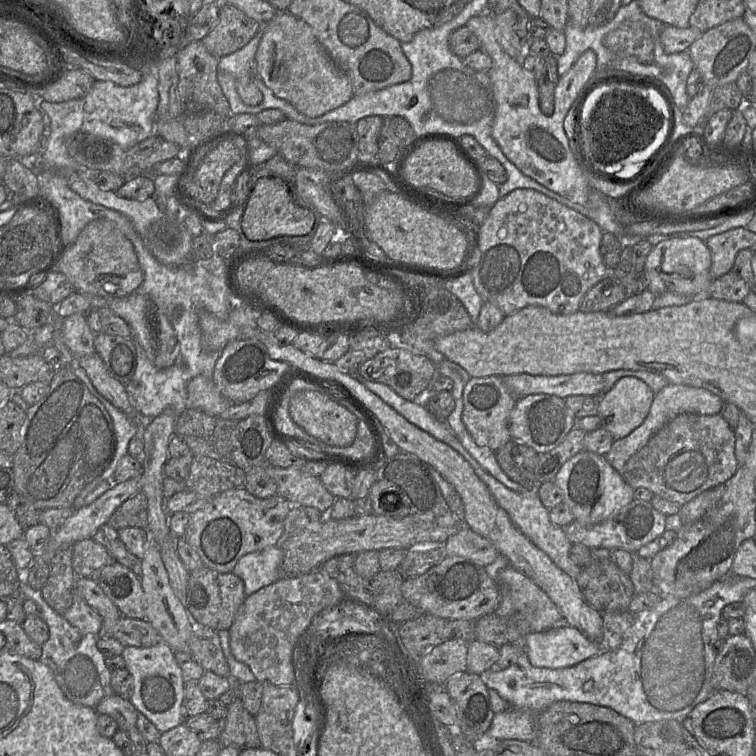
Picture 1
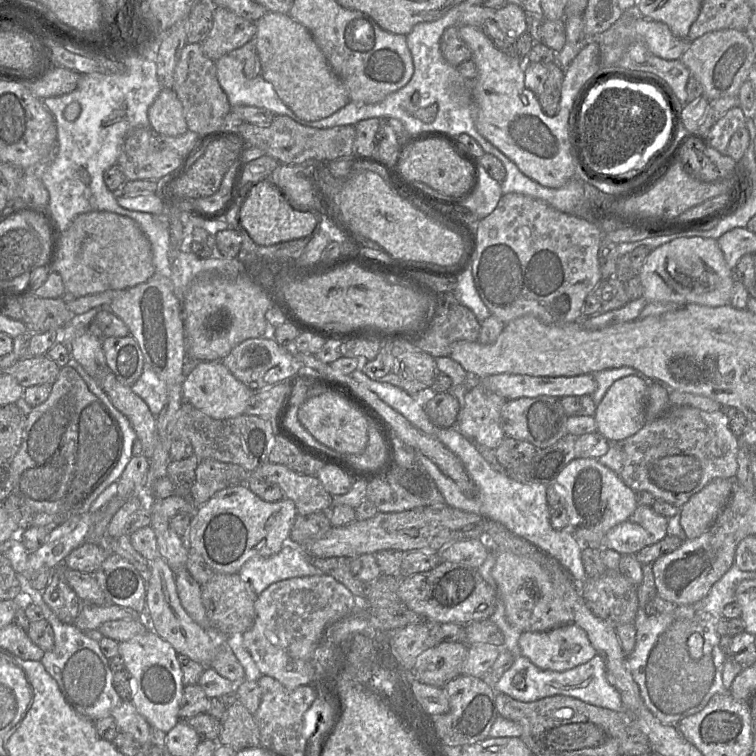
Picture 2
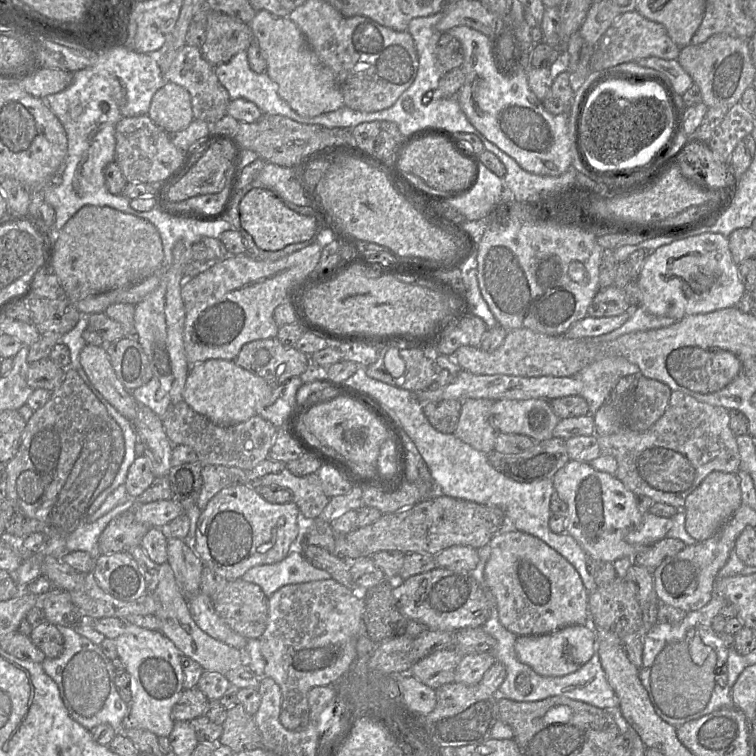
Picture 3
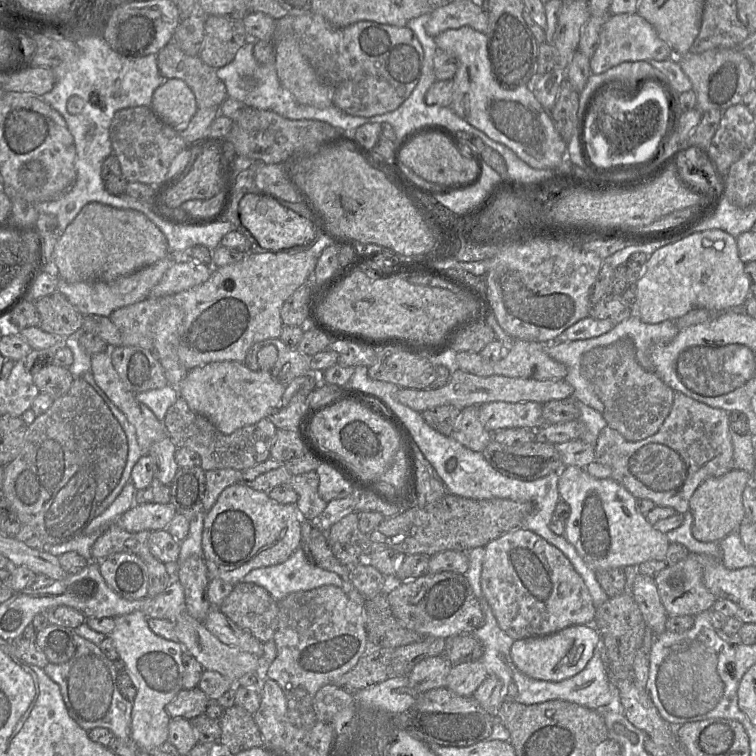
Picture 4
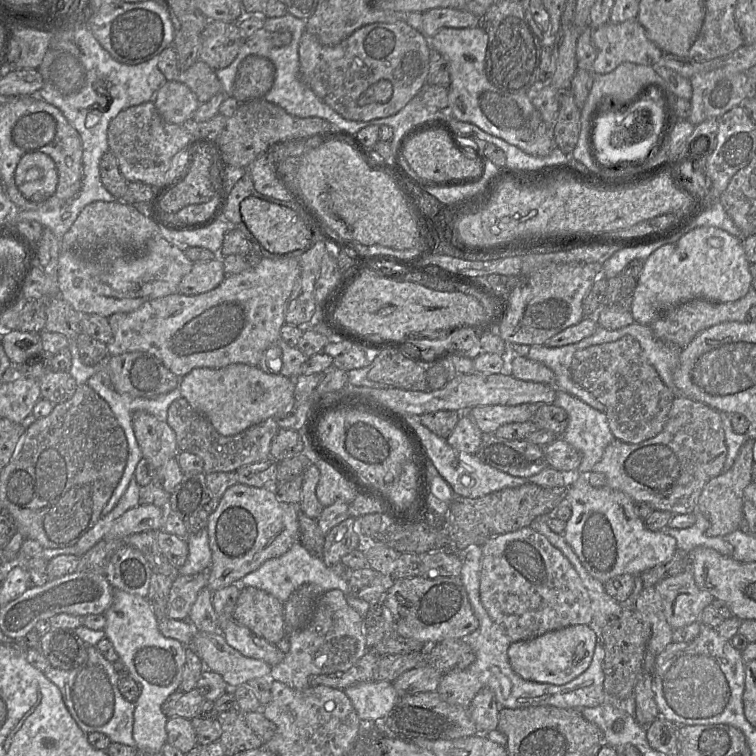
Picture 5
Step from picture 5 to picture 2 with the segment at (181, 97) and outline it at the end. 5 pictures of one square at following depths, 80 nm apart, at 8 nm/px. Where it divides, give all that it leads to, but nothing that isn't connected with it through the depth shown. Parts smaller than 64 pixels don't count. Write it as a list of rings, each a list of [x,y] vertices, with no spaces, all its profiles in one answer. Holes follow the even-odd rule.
[[[161,89],[148,110],[148,118],[155,134],[176,137],[188,131],[182,104],[173,89]]]

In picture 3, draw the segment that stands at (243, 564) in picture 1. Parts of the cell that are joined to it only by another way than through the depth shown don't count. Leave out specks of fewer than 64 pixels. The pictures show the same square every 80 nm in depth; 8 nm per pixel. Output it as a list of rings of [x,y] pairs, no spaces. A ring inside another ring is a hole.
[[[295,547],[283,560],[257,565],[245,572],[241,579],[261,587],[267,597],[288,584],[298,584],[317,580],[331,579],[331,575],[314,567]]]

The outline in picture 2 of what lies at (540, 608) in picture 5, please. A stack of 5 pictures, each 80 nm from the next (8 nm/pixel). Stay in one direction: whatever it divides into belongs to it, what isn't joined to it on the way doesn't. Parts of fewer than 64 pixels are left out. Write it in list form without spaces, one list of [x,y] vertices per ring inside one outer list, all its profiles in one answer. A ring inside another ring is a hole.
[[[495,550],[496,562],[492,568],[501,599],[505,606],[507,621],[521,632],[544,632],[568,623],[573,623],[574,614],[571,608],[564,605],[563,599],[555,591],[548,572],[530,558],[507,551]]]

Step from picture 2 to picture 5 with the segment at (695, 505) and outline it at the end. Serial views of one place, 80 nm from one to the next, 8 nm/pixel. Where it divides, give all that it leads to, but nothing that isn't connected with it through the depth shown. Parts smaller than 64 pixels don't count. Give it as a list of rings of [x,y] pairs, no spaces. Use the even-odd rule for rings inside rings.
[[[750,437],[741,446],[733,466],[727,472],[722,472],[712,478],[704,486],[697,503],[697,509],[709,520],[710,525],[706,530],[707,536],[725,536],[740,527],[744,519],[744,489],[752,482],[754,443],[755,439]]]

